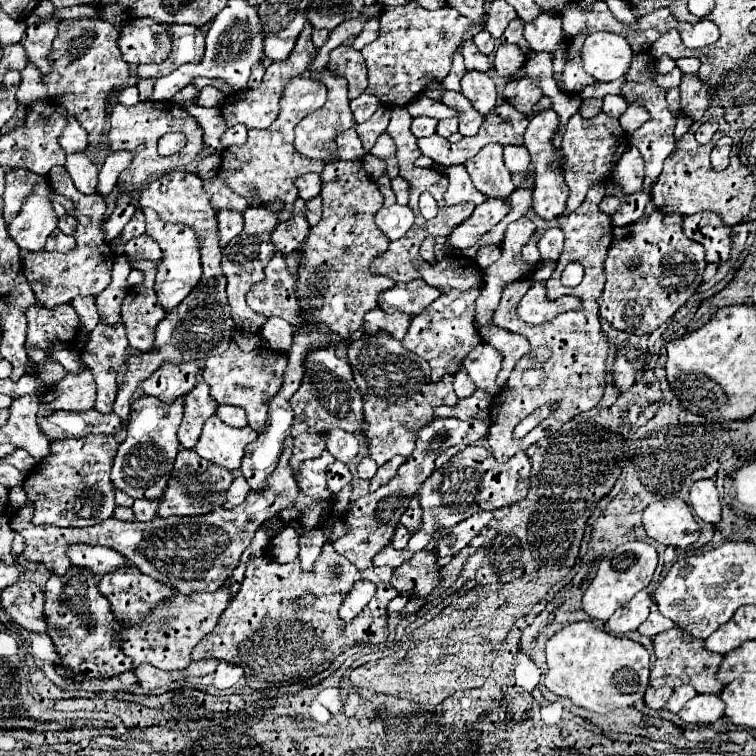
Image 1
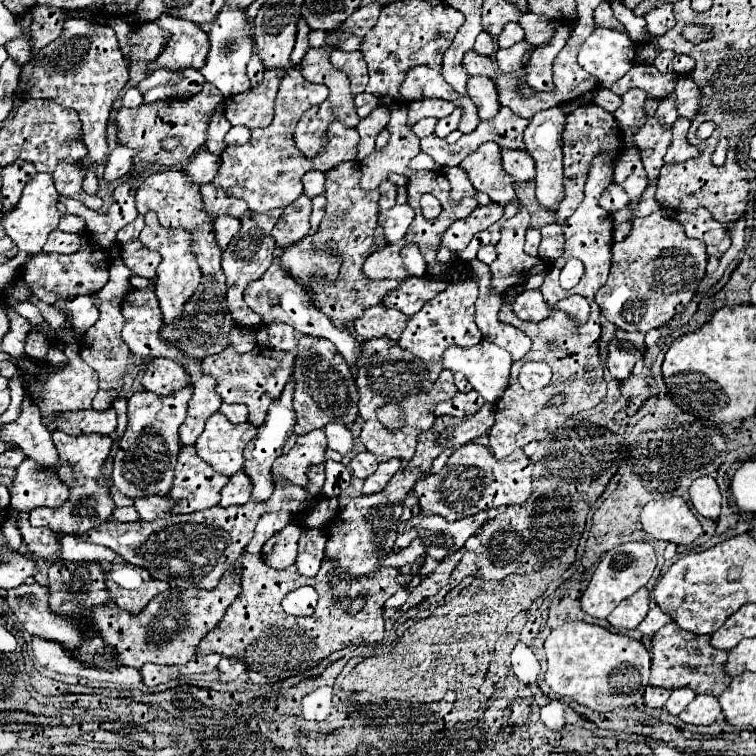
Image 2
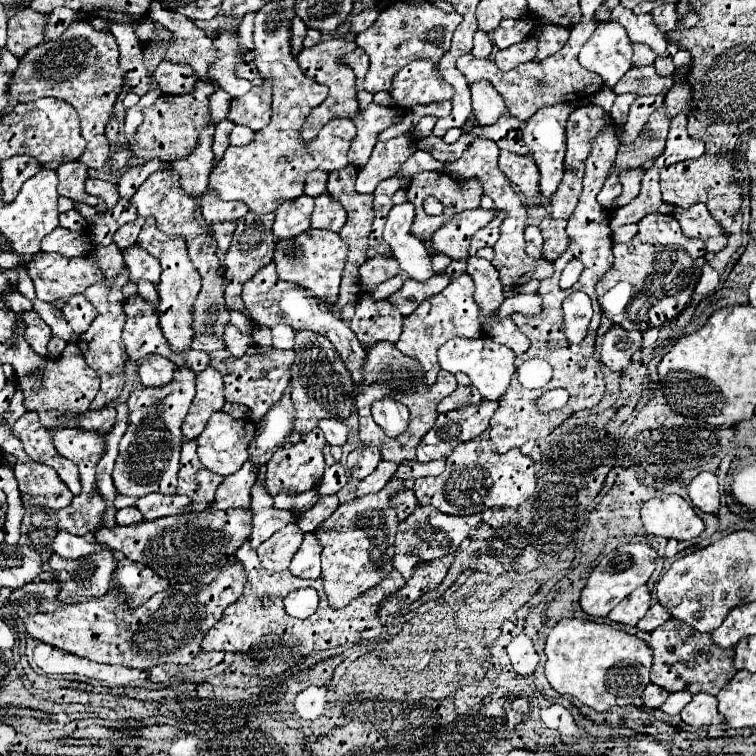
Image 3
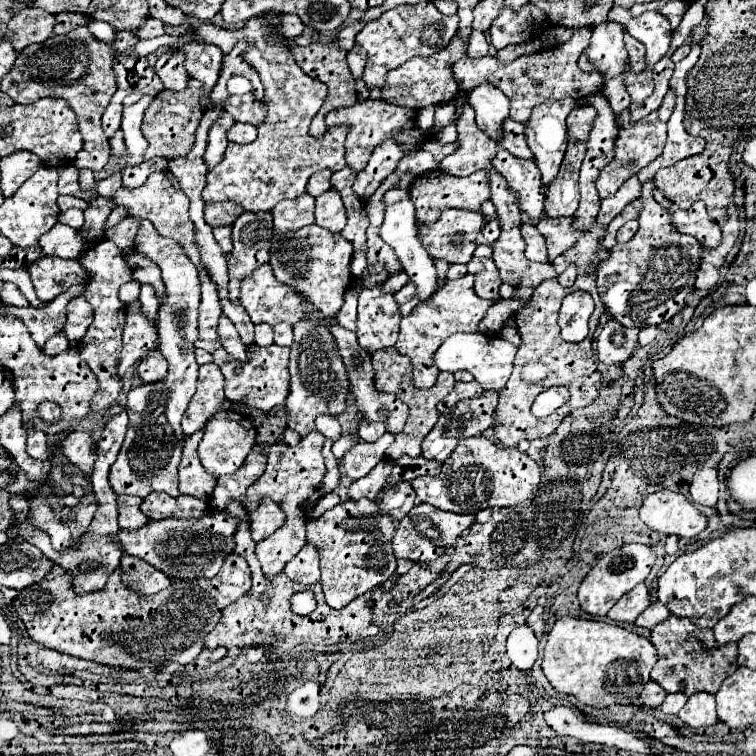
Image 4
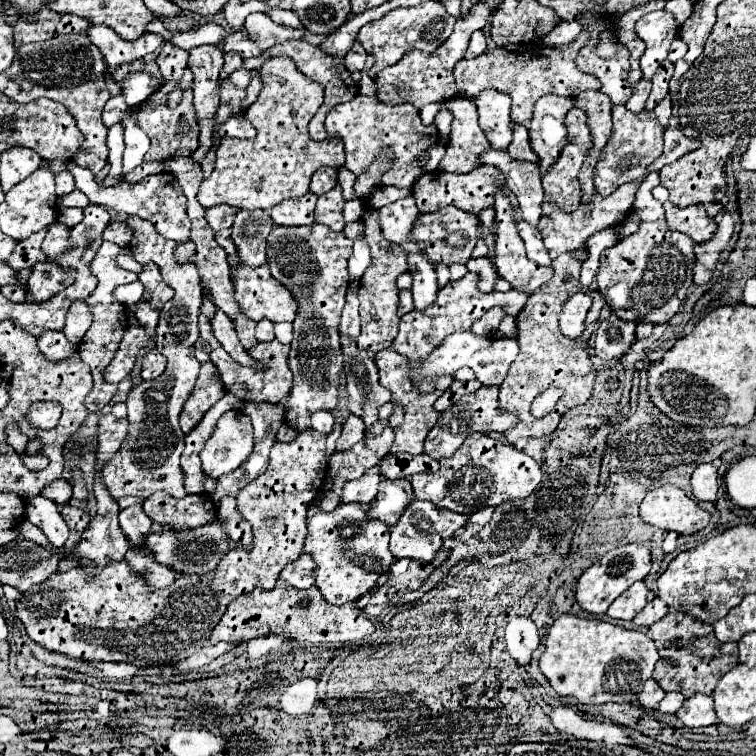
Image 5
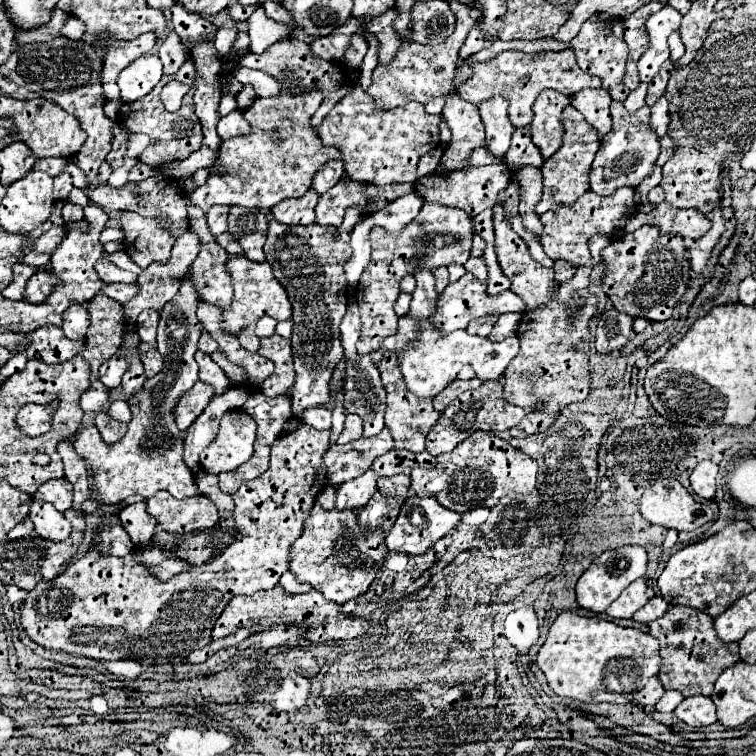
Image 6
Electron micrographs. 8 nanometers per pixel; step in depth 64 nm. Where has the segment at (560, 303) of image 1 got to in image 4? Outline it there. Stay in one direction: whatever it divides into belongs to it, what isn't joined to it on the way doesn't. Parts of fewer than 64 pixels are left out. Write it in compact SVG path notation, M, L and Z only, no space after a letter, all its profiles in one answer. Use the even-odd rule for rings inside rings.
M582 291L568 294L561 305L561 337L572 343L584 340L589 333L589 318L594 310L591 296ZM498 300L494 306L488 308L486 316L480 320L478 324L478 332L480 334L496 334L502 324L506 322L506 318L510 314L514 314L516 310L520 310L524 306L524 302L520 300Z

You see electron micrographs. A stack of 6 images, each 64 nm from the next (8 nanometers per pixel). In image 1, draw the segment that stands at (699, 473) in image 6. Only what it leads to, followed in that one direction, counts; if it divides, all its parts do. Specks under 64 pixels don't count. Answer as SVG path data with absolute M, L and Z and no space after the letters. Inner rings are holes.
M706 478L694 482L690 488L690 502L698 518L710 524L720 522L720 496L714 480Z

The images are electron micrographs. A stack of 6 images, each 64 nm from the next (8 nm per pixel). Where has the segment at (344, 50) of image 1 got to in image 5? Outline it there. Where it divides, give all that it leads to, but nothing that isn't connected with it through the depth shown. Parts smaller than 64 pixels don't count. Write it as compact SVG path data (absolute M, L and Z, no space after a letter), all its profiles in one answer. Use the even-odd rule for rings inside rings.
M356 42L356 44L350 48L350 52L344 56L346 68L348 68L350 72L354 72L354 70L362 70L364 60L366 60L366 50L364 50L358 42Z

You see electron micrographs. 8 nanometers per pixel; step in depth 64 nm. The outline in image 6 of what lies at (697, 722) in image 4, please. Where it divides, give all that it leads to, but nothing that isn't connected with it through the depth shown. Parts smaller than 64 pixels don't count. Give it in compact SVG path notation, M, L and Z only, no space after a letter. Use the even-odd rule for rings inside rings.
M708 696L684 698L680 706L674 710L674 714L692 728L700 728L716 722L716 706Z

